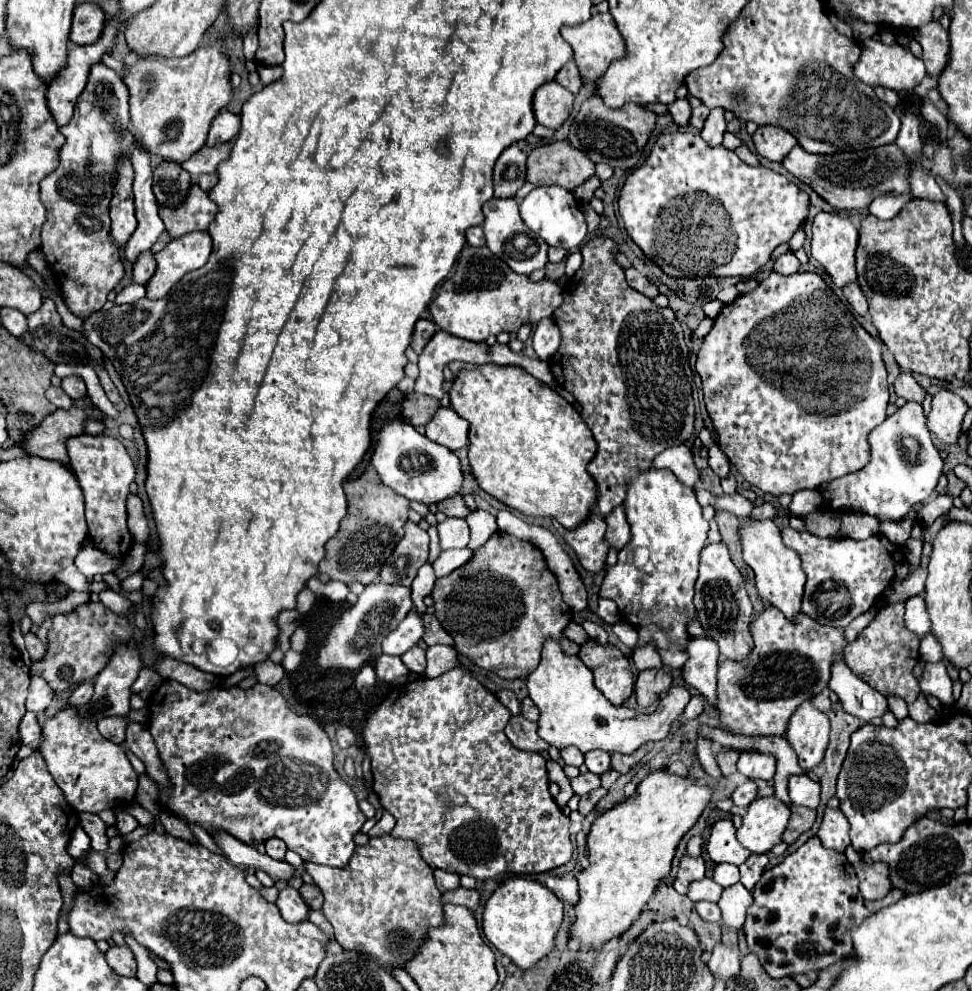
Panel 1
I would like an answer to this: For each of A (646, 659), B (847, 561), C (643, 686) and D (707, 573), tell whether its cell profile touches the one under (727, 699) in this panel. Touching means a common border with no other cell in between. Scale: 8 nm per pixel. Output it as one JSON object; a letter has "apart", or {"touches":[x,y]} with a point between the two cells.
{"A":"apart","B":{"touches":[819,621]},"C":"apart","D":{"touches":[751,647]}}

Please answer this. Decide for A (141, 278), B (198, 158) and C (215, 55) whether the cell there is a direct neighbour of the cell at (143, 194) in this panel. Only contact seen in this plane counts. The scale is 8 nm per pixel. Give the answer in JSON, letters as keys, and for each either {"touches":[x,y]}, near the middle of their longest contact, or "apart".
{"A":{"touches":[139,255]},"B":"apart","C":{"touches":[143,147]}}

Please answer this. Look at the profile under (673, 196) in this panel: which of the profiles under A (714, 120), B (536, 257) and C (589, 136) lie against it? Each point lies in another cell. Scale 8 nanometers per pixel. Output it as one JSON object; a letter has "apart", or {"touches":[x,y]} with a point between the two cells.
{"A":{"touches":[706,142]},"B":"apart","C":{"touches":[635,167]}}

